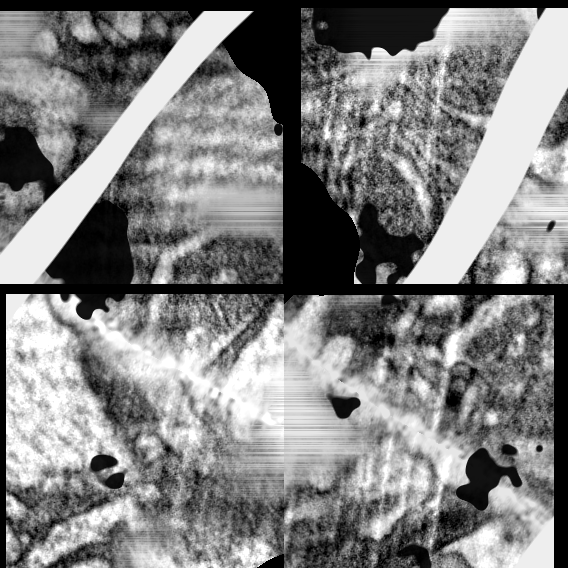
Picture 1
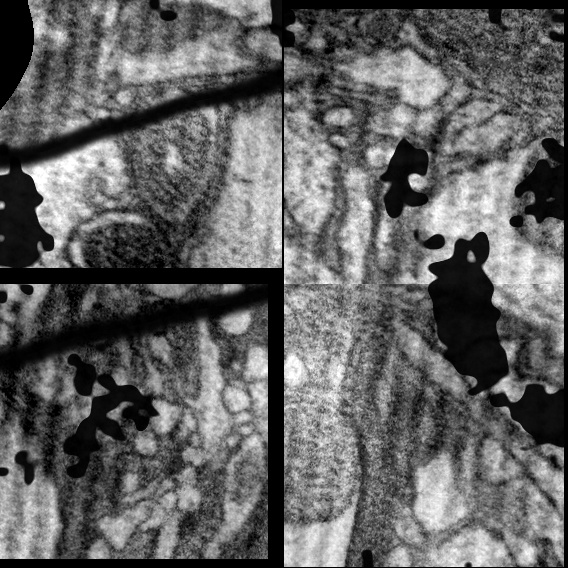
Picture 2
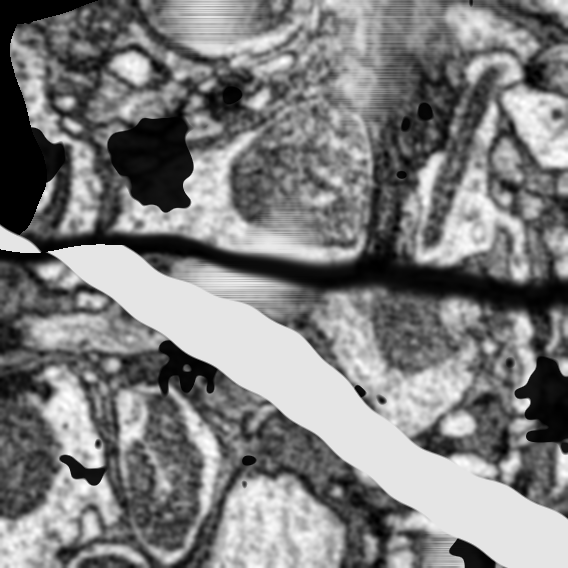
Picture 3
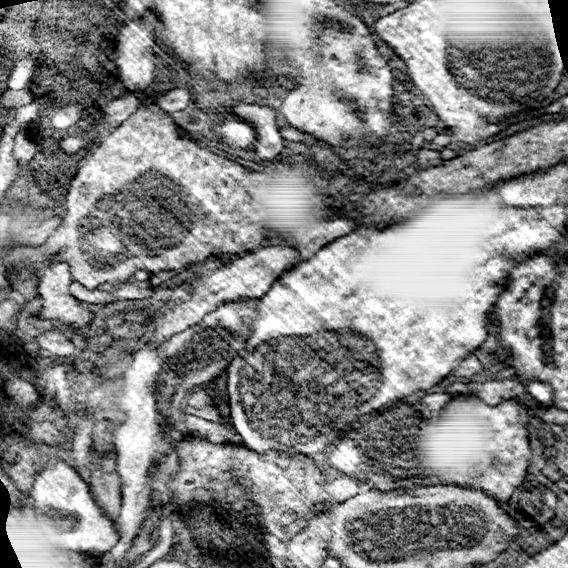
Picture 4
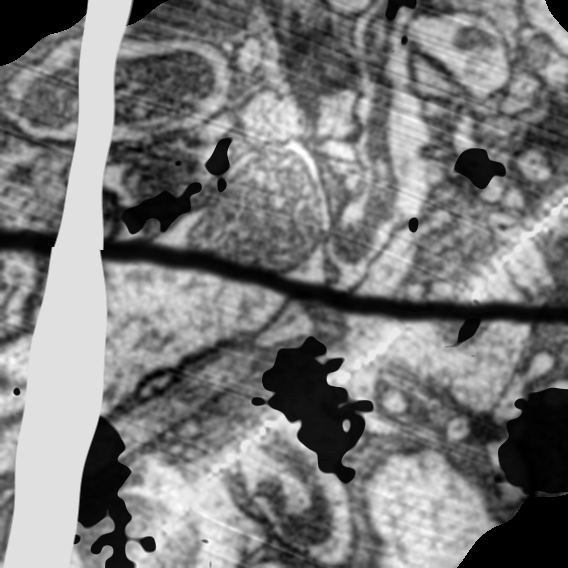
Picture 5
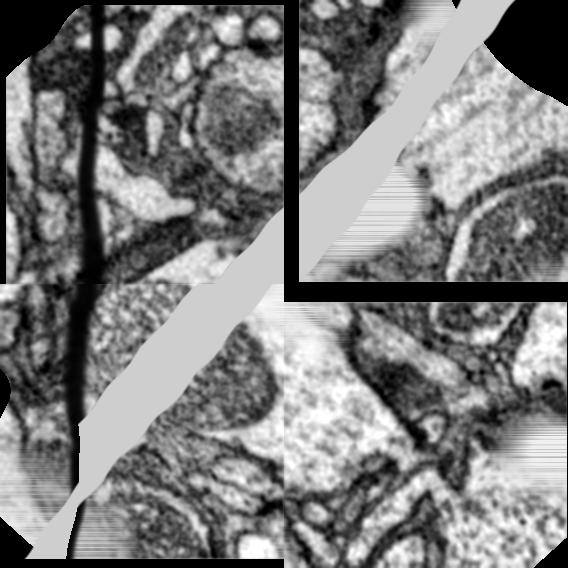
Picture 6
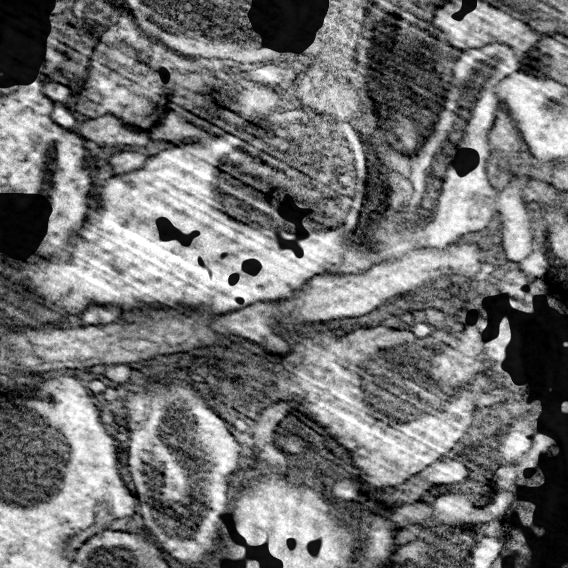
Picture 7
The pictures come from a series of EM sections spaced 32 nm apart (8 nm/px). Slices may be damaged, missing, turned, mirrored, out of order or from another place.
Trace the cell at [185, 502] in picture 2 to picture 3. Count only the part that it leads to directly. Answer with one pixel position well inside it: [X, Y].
[510, 467]

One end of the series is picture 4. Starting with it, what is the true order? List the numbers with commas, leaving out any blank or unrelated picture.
4, 5, 7, 3, 1, 6, 2

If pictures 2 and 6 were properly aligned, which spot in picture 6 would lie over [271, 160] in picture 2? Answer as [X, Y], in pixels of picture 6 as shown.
[449, 158]

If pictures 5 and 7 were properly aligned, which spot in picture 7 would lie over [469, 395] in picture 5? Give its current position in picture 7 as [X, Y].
[369, 466]

